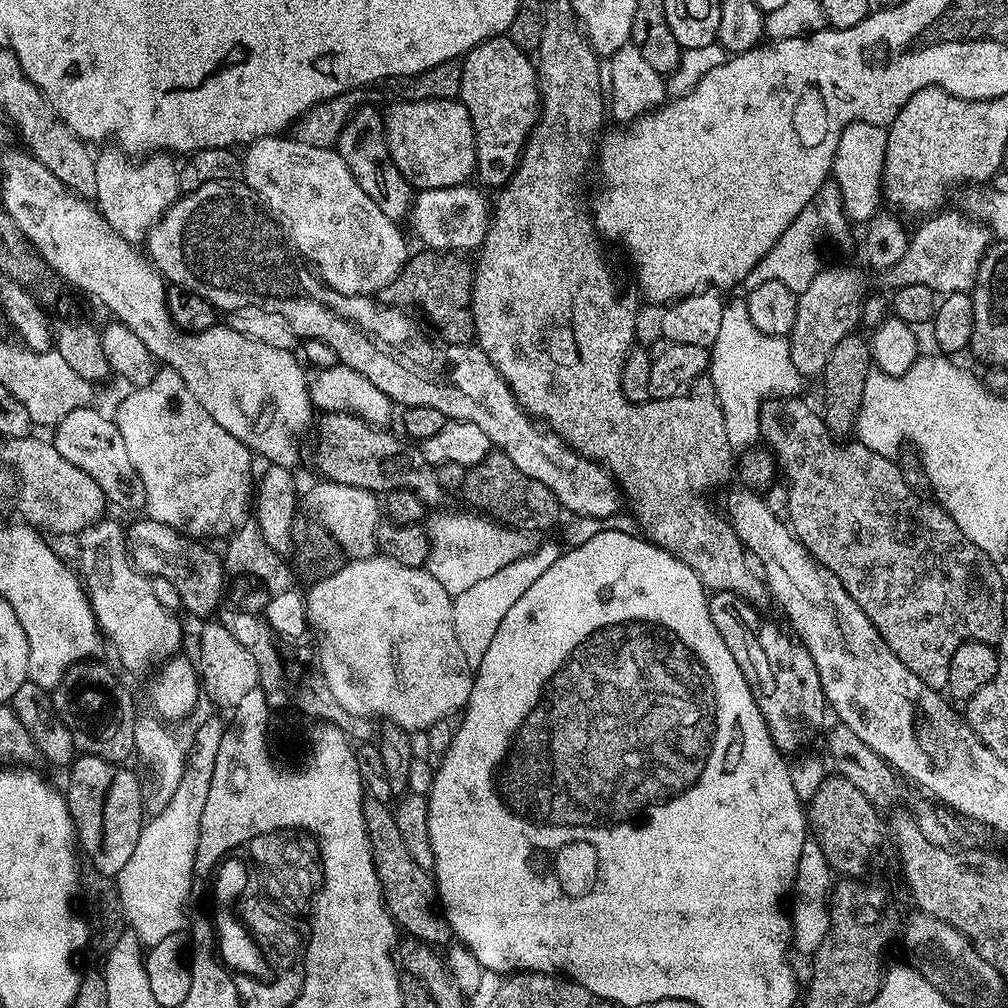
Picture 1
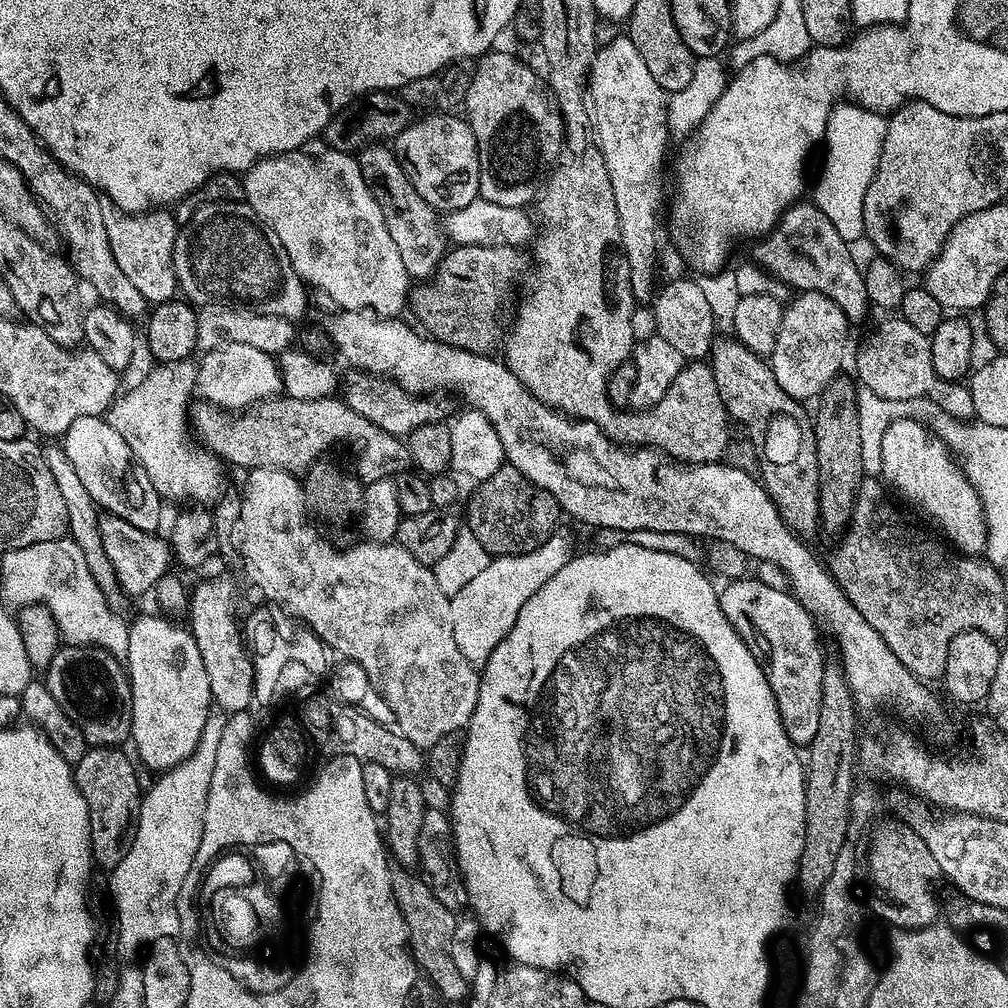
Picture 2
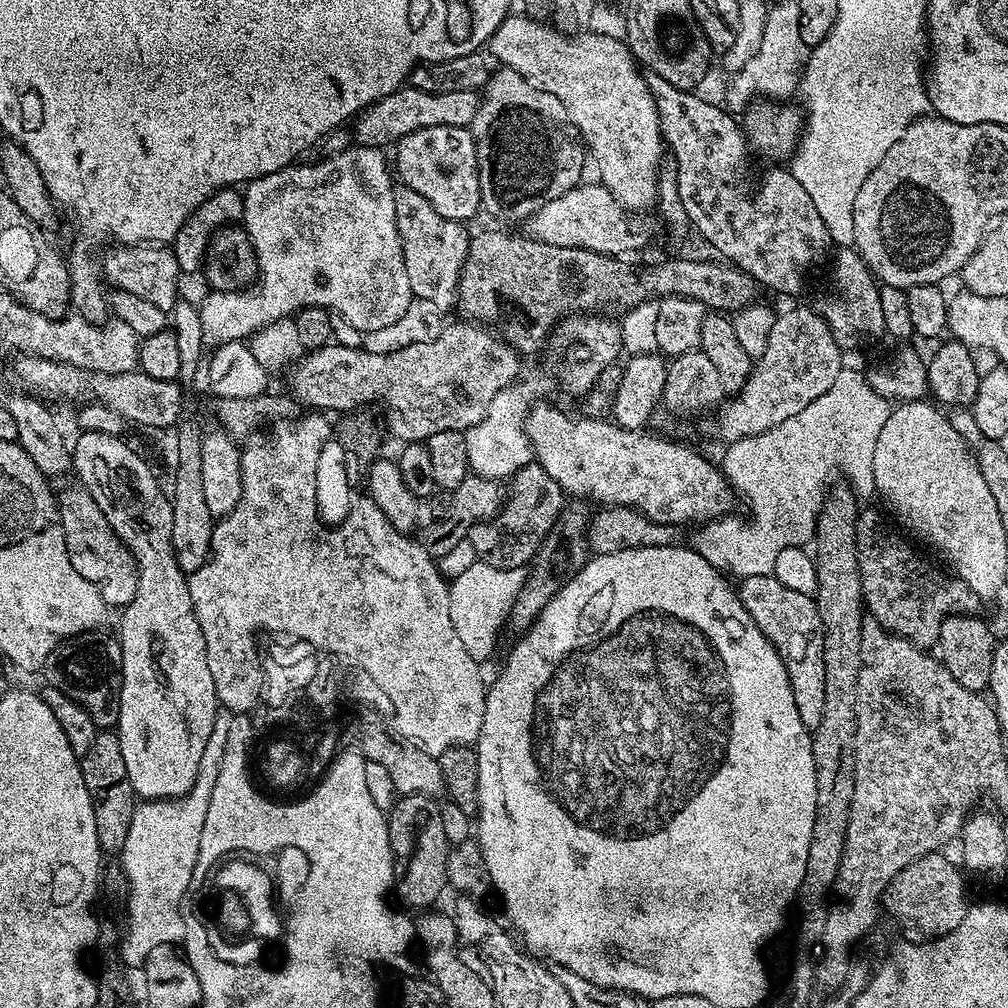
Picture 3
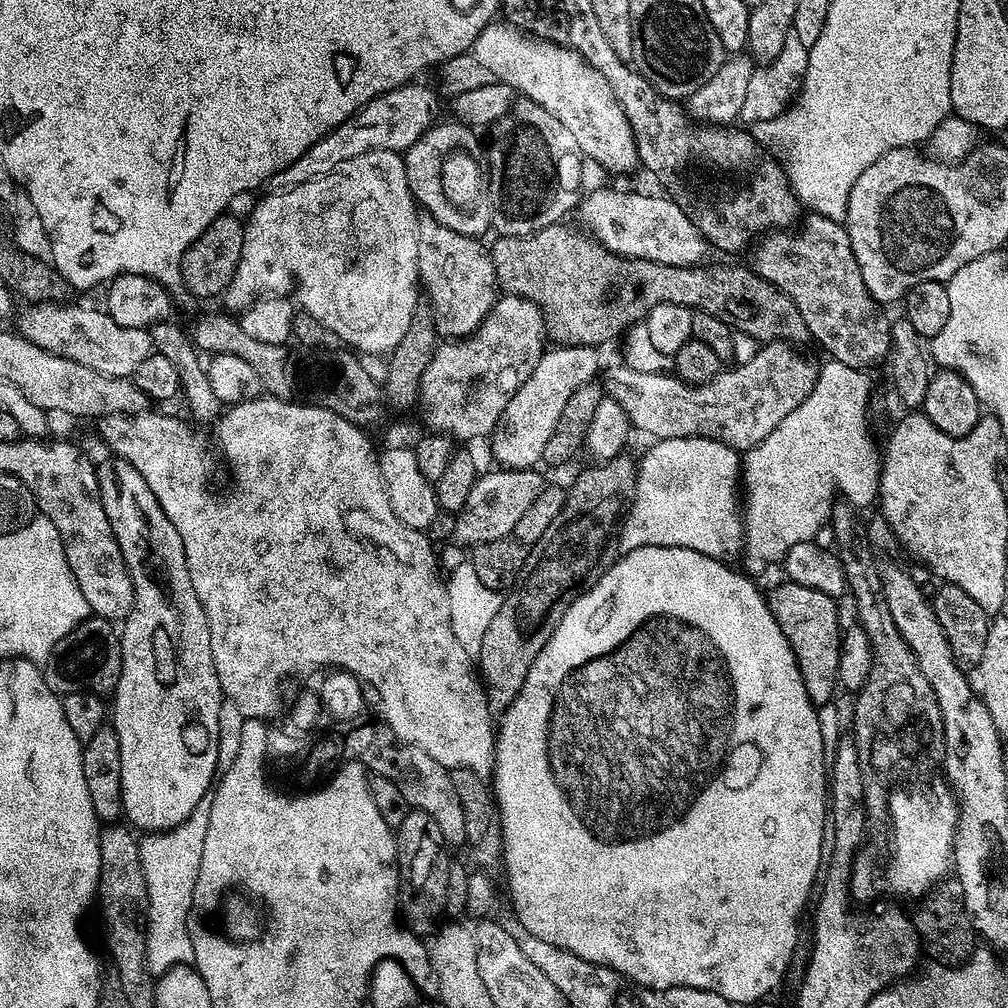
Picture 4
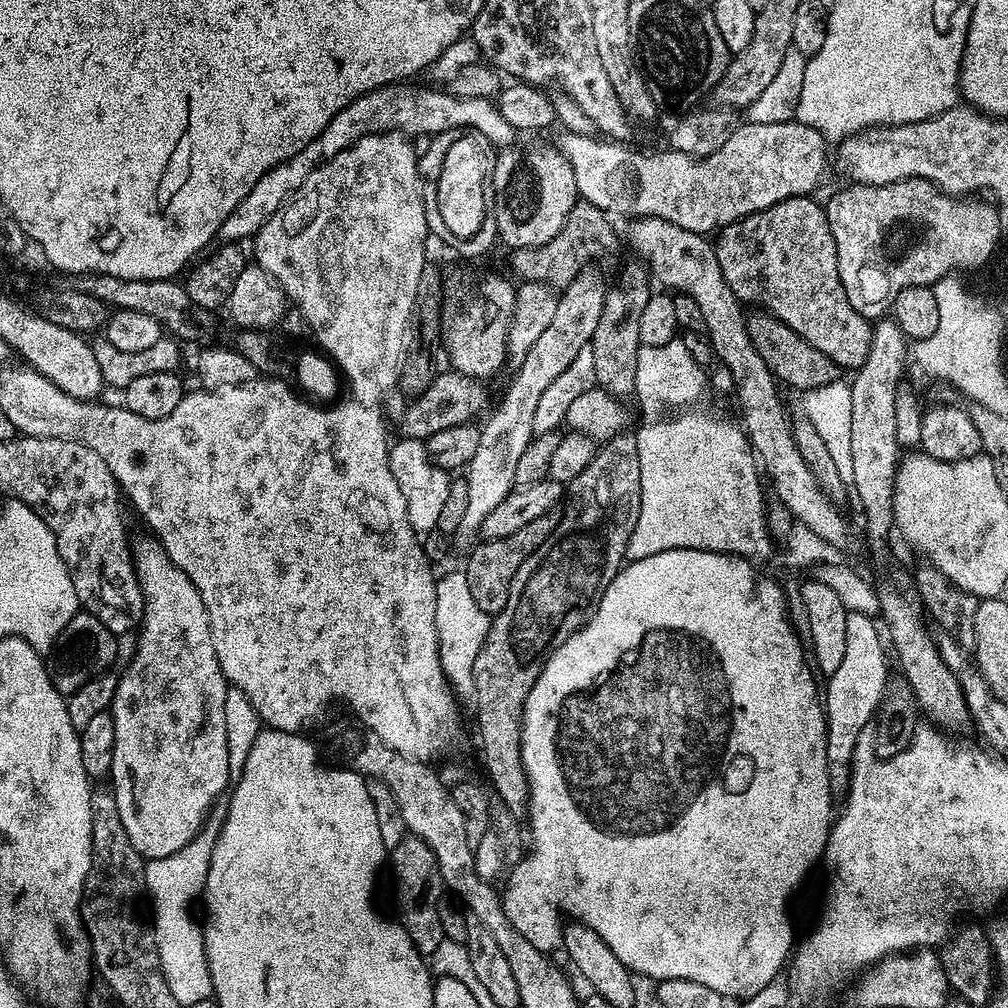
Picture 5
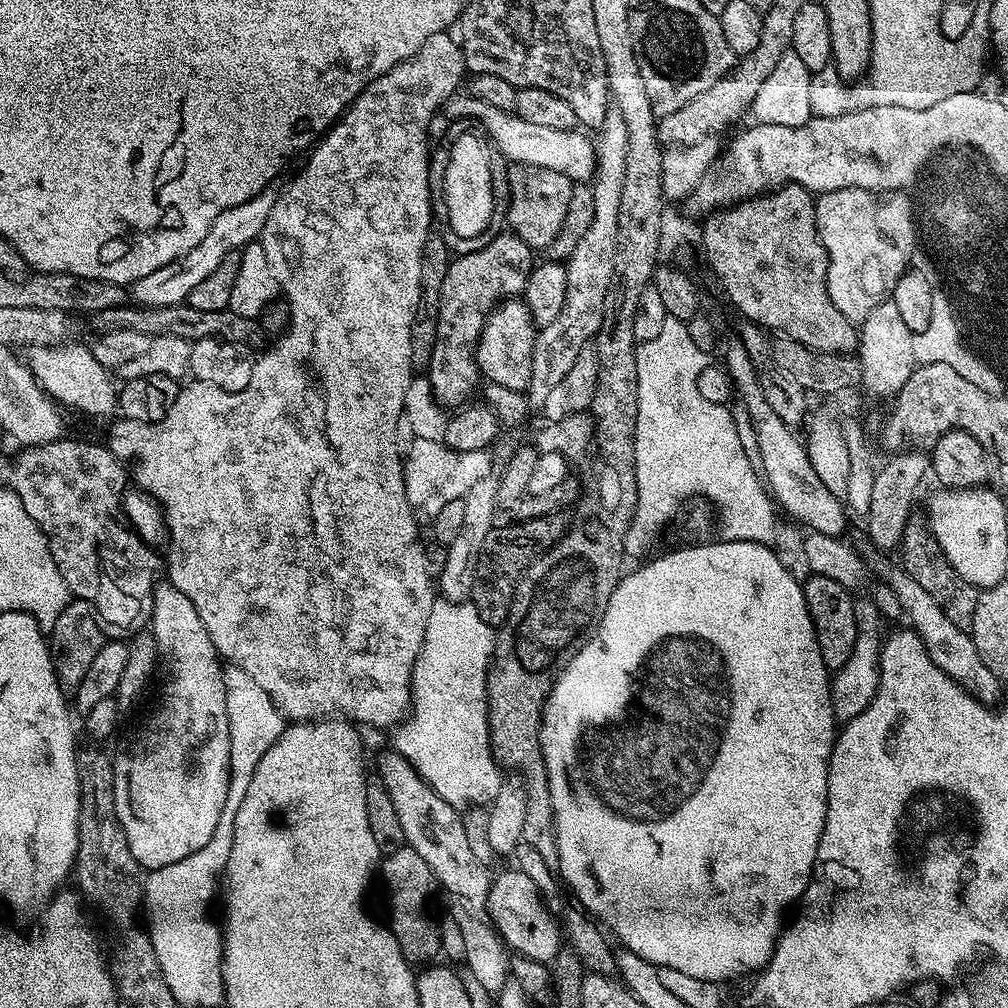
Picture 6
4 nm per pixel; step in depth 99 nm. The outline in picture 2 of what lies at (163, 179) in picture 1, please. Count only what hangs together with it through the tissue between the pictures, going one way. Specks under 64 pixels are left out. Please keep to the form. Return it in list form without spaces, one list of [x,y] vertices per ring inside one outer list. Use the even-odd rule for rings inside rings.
[[[107,198],[101,199],[100,205],[102,206],[102,223],[106,226],[106,238],[110,242],[110,250],[114,250],[114,262],[118,262],[122,274],[130,278],[131,284],[138,289],[138,294],[142,294],[142,298],[147,300],[149,305],[155,306],[173,299],[178,292],[172,257],[178,231],[177,217],[168,210],[153,210],[139,214],[124,212]]]

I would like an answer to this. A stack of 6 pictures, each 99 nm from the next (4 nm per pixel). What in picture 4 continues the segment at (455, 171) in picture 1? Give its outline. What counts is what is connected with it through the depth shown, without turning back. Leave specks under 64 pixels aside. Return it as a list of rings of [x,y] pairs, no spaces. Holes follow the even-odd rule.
[[[437,122],[431,125],[420,135],[418,142],[414,142],[414,146],[406,149],[403,157],[406,178],[412,191],[413,200],[427,215],[433,216],[442,226],[459,229],[462,222],[458,218],[454,218],[452,208],[446,198],[446,190],[442,190],[442,166],[448,161],[448,157],[456,152],[479,153],[480,140],[476,137],[479,135],[468,125],[459,122],[451,123]]]

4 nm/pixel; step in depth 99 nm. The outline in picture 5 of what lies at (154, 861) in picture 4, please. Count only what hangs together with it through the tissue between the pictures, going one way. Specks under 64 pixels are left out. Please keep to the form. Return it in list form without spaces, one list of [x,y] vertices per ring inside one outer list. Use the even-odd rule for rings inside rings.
[[[205,826],[200,833],[180,850],[144,865],[144,877],[150,897],[150,916],[154,921],[156,949],[160,968],[168,980],[174,998],[181,1006],[213,999],[214,989],[210,970],[204,953],[204,934],[201,925],[192,917],[192,903],[204,891],[208,867],[212,857],[212,845],[218,835],[217,829]]]

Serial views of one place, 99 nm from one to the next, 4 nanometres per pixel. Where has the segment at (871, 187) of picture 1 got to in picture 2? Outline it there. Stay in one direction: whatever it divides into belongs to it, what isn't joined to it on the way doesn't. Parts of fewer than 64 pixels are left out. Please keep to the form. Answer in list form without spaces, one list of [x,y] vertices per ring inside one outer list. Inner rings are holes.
[[[841,102],[828,115],[828,129],[822,141],[824,165],[816,180],[814,202],[830,218],[830,223],[849,242],[863,241],[864,203],[866,190],[878,170],[882,142],[886,138],[888,121],[879,112],[871,112],[855,102]]]

